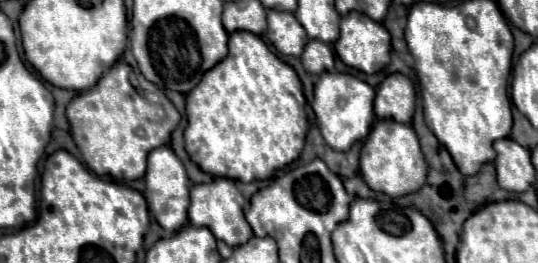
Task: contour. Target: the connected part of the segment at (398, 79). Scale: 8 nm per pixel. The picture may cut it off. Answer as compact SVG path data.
M402 73L388 75L376 91L376 117L410 123L414 115L416 93L410 79Z

